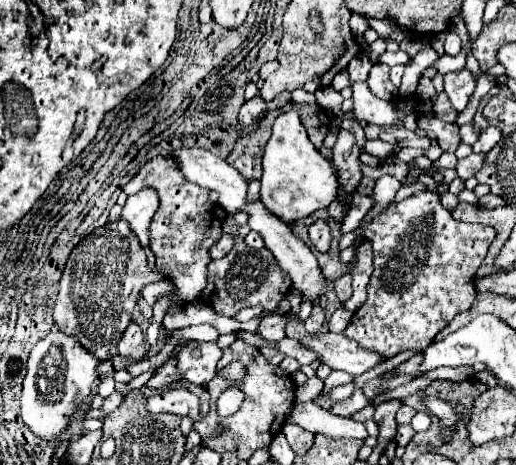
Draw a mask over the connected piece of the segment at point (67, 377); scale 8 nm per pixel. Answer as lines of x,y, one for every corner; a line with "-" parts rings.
52,328
52,332
48,334
48,340
52,346
54,344
58,344
58,348
62,346
64,356
54,356
58,360
46,360
46,358
52,358
52,354
48,354
50,350
46,350
44,356
34,356
36,360
28,360
28,372
22,384
22,398
20,398
22,408
20,410
22,410
22,420
30,426
30,430
40,440
54,442
66,430
68,420
74,414
78,414
82,410
80,406
88,400
92,382
96,380
98,360
94,360
94,356
86,352
74,336
62,334
58,328

